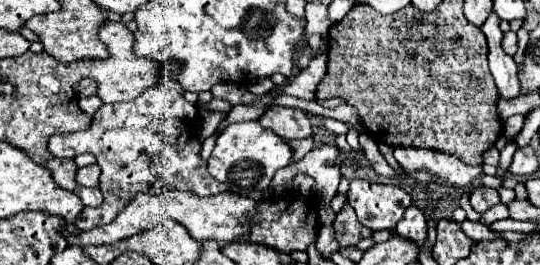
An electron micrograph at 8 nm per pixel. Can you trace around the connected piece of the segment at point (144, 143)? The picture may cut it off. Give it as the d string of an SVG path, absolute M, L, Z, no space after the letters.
M163 66L161 78L149 90L145 90L145 94L141 94L137 100L125 102L125 104L103 104L93 114L93 122L91 122L89 130L73 132L73 134L55 134L49 138L47 146L49 146L49 152L57 158L75 158L85 152L89 152L97 158L97 164L101 166L101 184L103 184L103 196L105 196L105 204L107 204L107 222L111 222L119 214L121 206L125 206L125 202L129 202L129 198L133 198L133 194L137 194L137 192L155 194L163 186L187 190L197 196L229 192L229 186L217 182L207 172L207 162L201 160L201 156L199 156L203 142L195 140L195 144L193 144L193 140L191 140L189 124L191 124L193 116L197 116L197 106L193 108L193 104L183 98L181 86L177 86L177 82L173 82L173 78L171 78L171 68Z

